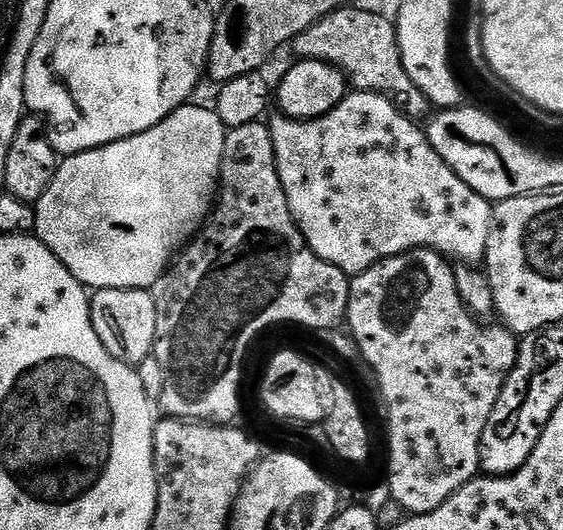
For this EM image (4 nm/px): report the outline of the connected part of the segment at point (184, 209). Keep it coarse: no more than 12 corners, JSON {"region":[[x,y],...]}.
{"region":[[186,105],[62,158],[36,238],[151,289],[205,226],[227,128]]}

